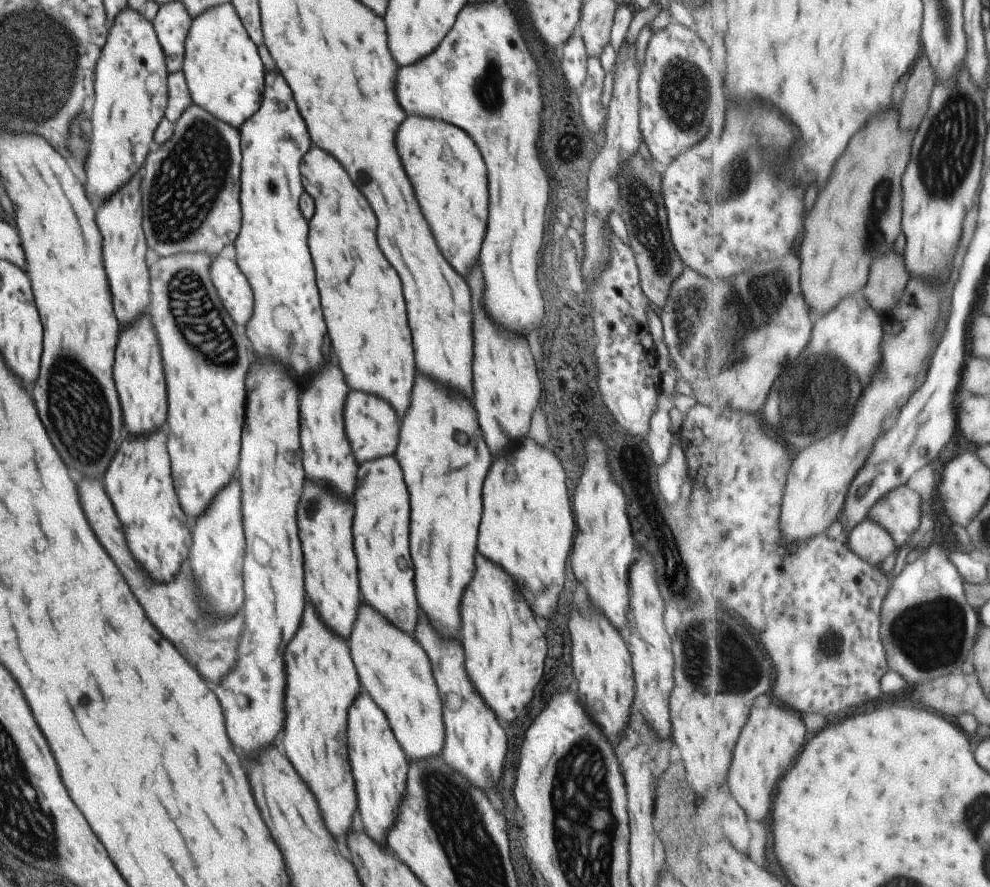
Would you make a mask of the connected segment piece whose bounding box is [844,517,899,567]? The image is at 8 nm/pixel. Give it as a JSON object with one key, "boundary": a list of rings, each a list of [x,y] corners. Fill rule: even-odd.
{"boundary":[[[871,517],[861,522],[844,540],[854,554],[877,567],[899,549],[892,535]]]}

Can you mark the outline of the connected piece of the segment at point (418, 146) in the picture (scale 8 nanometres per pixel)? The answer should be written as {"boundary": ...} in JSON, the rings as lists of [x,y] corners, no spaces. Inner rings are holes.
{"boundary":[[[407,116],[395,130],[395,150],[441,256],[465,278],[477,260],[487,218],[485,166],[473,140],[440,119]]]}

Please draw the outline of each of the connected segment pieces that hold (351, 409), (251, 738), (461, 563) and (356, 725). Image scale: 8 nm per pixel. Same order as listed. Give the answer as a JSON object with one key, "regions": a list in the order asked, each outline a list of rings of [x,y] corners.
{"regions":[[[[349,392],[343,404],[344,436],[357,466],[361,462],[389,456],[397,444],[397,418],[387,402],[359,392]]],[[[269,362],[253,364],[247,382],[245,382],[245,426],[241,430],[241,450],[236,469],[238,486],[240,487],[240,514],[244,537],[243,558],[243,624],[241,634],[235,648],[235,666],[233,670],[213,686],[213,694],[217,696],[223,708],[225,734],[233,746],[241,750],[245,760],[251,760],[261,748],[271,746],[277,732],[283,726],[283,690],[285,690],[285,668],[283,668],[283,650],[293,638],[301,614],[305,608],[305,592],[303,592],[303,560],[301,548],[297,540],[297,520],[295,510],[303,486],[303,470],[301,470],[302,453],[299,452],[299,424],[297,386],[287,378],[287,374]]],[[[417,374],[411,402],[399,428],[399,444],[395,450],[395,458],[401,466],[401,474],[403,474],[407,494],[409,494],[409,504],[411,504],[409,552],[411,552],[411,562],[415,572],[415,578],[413,578],[415,598],[417,598],[419,610],[427,614],[435,634],[443,640],[455,640],[459,636],[459,624],[461,624],[459,600],[461,600],[463,588],[473,578],[475,538],[477,538],[477,524],[481,516],[481,482],[491,462],[471,404],[467,404],[463,398],[447,394],[437,384]]],[[[359,694],[347,714],[347,758],[355,780],[357,810],[365,834],[381,846],[385,846],[385,834],[397,818],[397,808],[405,795],[407,762],[401,748],[395,742],[385,716],[373,704],[367,694]]]]}

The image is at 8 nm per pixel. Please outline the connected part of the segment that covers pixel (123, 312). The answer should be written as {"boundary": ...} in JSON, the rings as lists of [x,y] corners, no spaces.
{"boundary":[[[139,172],[121,184],[121,188],[105,200],[97,212],[95,222],[101,232],[103,268],[109,284],[111,304],[121,328],[133,324],[149,304],[149,274],[145,266],[145,238],[141,230],[141,202],[139,202]]]}

